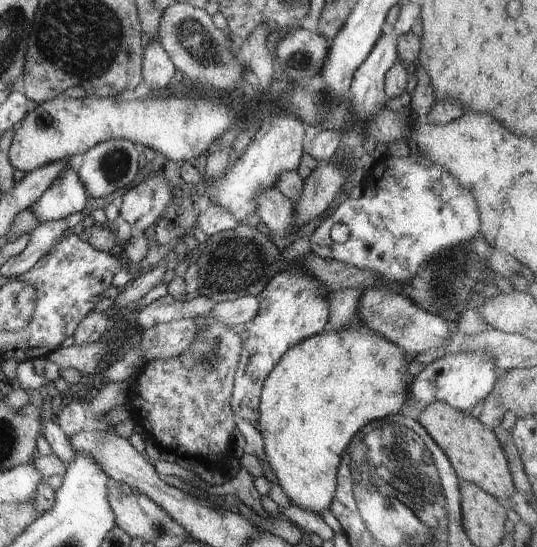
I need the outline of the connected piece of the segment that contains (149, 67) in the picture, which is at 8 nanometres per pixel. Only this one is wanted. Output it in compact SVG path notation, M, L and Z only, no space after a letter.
M159 38L151 40L144 48L142 60L142 80L147 84L156 84L168 89L177 69Z

